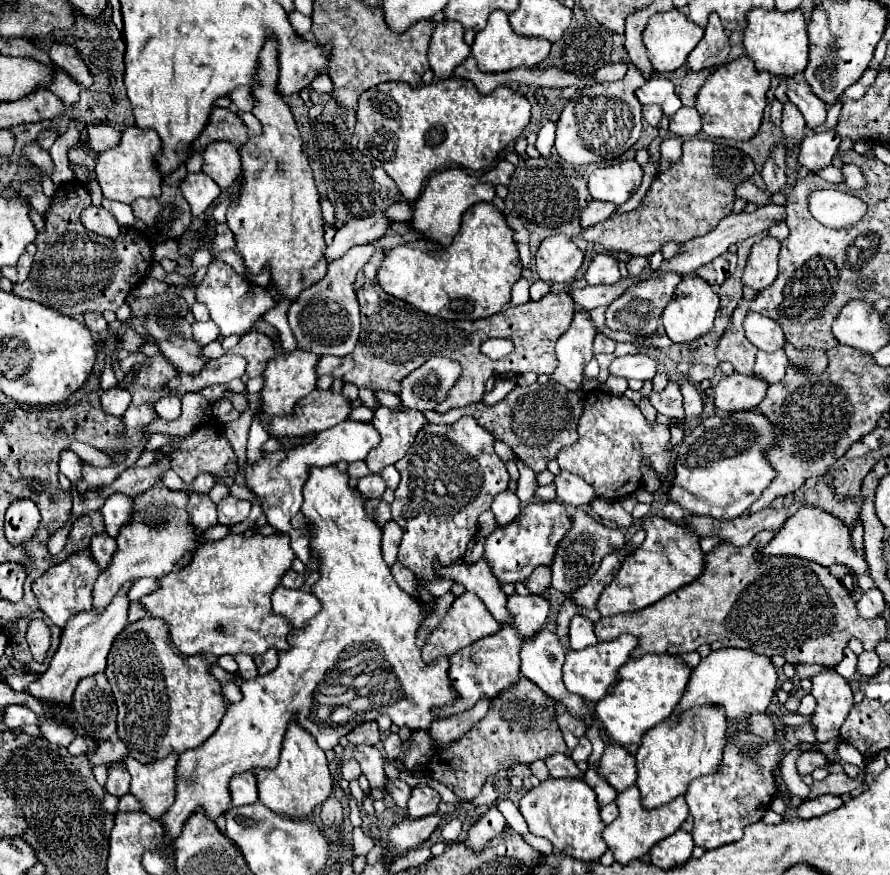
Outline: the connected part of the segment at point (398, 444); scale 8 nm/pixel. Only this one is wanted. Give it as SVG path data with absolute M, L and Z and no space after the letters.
M380 406L374 412L372 424L380 432L382 442L368 454L366 464L370 464L368 468L374 474L380 474L384 466L396 464L400 458L404 458L416 434L428 422L426 422L426 416L418 410L410 410L404 406L398 410L390 410Z

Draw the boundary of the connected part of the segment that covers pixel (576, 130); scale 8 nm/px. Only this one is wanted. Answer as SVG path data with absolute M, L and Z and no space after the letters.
M628 62L628 71L620 82L604 82L600 86L588 86L582 90L576 90L576 94L568 100L566 108L560 114L558 120L558 130L556 130L556 150L558 154L570 162L570 164L600 164L600 162L610 162L620 158L638 138L642 132L642 104L634 96L634 90L644 84L642 72Z

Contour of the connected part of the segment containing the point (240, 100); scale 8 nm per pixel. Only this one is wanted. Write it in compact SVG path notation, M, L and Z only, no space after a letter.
M248 86L234 88L232 92L228 92L228 98L234 102L234 106L236 106L238 110L244 110L244 112L250 112L250 110L252 110L252 106L254 106L254 102L250 100L250 98L252 98L252 94L250 94Z

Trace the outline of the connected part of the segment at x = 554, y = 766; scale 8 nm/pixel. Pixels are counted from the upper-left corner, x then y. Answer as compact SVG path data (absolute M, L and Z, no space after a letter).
M552 754L544 762L546 762L552 778L576 778L576 776L582 776L580 770L576 768L574 760L570 756L566 756L566 754Z

